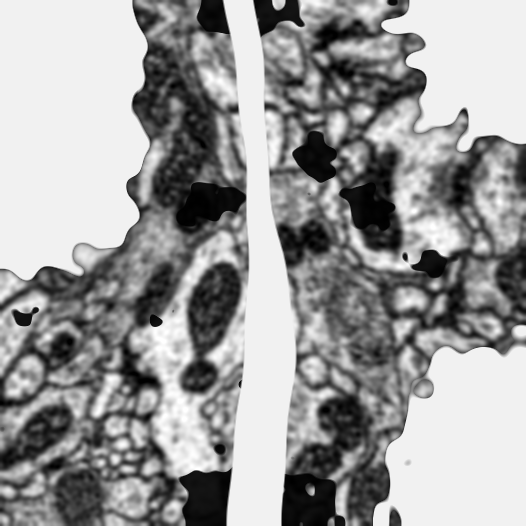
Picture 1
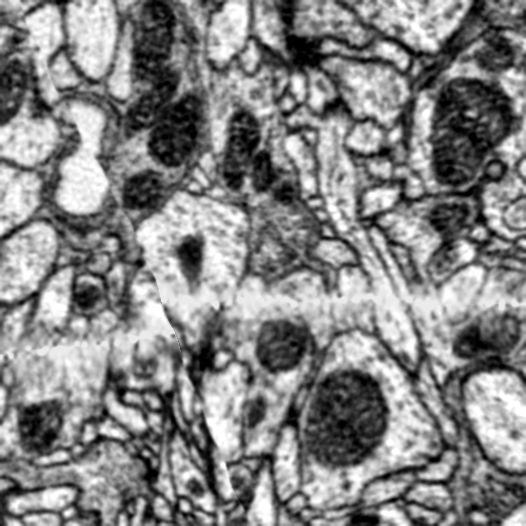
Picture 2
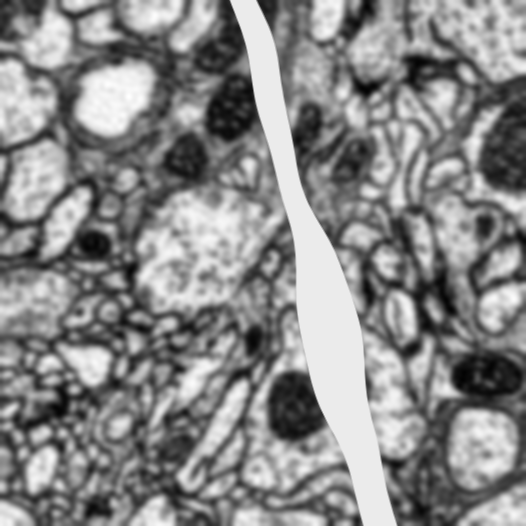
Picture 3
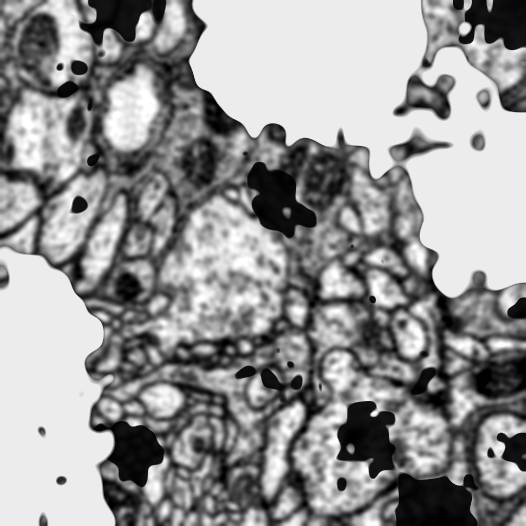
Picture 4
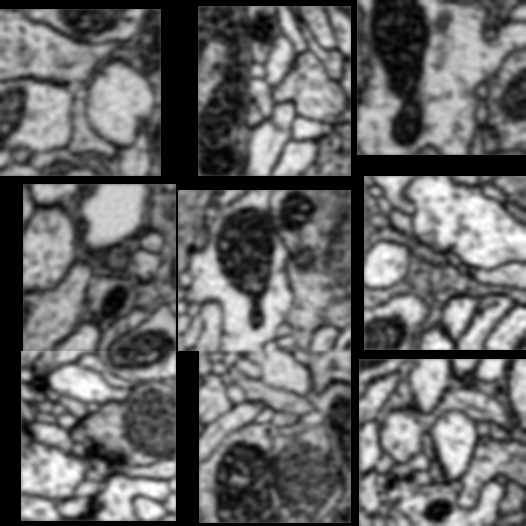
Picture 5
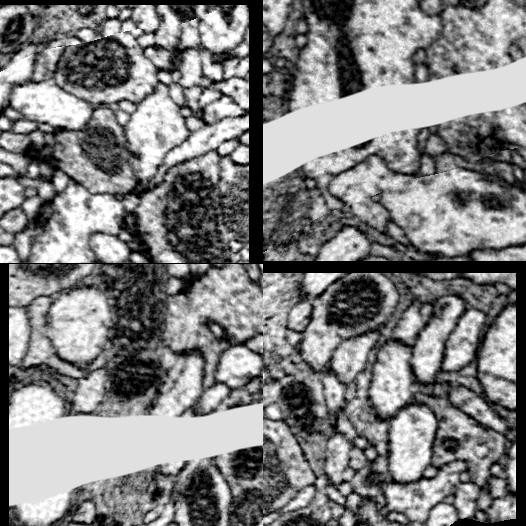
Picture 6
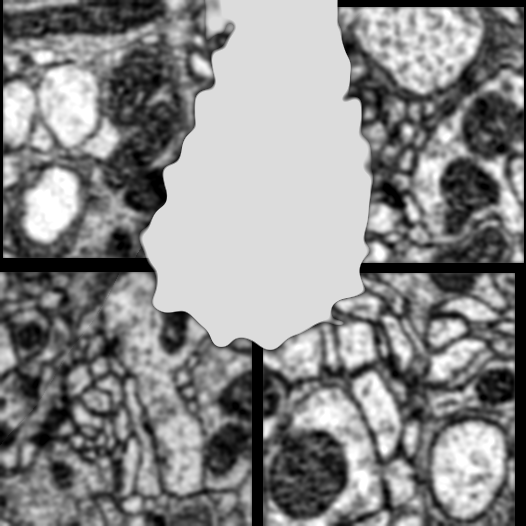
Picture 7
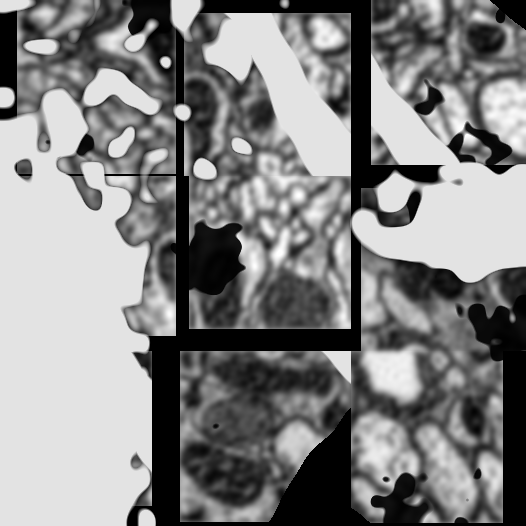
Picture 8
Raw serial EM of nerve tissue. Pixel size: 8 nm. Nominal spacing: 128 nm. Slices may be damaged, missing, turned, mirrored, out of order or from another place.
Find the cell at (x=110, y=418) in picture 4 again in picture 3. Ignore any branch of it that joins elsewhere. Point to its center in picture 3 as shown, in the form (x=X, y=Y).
(x=45, y=365)

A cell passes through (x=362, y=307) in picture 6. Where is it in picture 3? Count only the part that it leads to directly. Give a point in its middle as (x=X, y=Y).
(x=251, y=306)

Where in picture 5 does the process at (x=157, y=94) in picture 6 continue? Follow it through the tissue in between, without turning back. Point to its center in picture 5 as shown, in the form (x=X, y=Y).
(x=210, y=403)

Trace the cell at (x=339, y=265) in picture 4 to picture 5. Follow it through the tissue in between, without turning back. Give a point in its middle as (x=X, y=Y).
(x=520, y=275)

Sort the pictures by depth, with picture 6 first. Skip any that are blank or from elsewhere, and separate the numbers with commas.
6, 5, 8, 1, 7, 2, 3, 4

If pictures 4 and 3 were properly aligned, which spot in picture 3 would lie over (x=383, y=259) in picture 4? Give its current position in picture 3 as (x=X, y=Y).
(x=389, y=223)

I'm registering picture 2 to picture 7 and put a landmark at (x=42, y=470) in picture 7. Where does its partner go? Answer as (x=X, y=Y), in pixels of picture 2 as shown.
(x=96, y=463)

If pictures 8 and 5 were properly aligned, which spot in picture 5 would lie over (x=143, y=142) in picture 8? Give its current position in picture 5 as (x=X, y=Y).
(x=336, y=103)

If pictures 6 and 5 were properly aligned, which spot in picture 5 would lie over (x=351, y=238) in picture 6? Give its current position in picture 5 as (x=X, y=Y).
(x=380, y=265)

